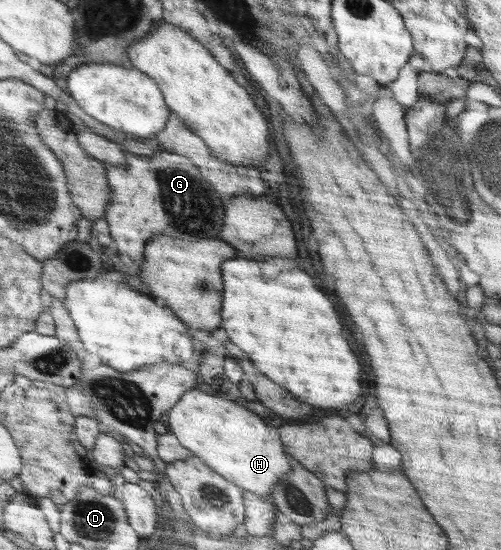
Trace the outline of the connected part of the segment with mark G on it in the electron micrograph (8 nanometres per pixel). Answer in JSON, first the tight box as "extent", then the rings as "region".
{"extent":[104,150,223,263],"region":[[[125,150],[125,164],[127,164],[125,167],[105,164],[106,178],[111,188],[111,201],[104,219],[109,224],[111,238],[120,256],[129,262],[141,263],[144,260],[144,244],[154,235],[174,236],[187,241],[192,241],[192,238],[217,238],[223,225],[223,199],[191,160],[164,150],[152,156],[136,155]]]}

